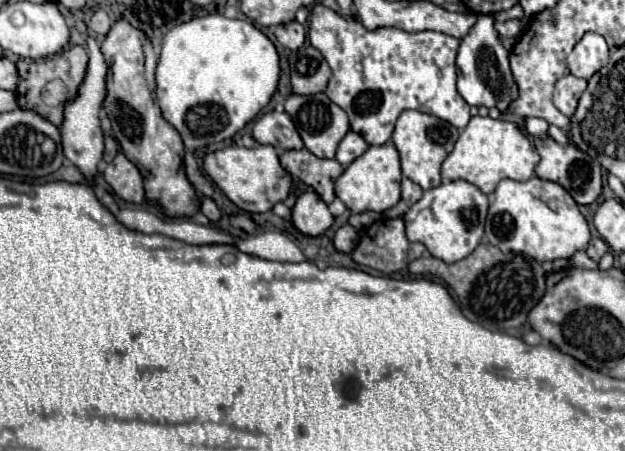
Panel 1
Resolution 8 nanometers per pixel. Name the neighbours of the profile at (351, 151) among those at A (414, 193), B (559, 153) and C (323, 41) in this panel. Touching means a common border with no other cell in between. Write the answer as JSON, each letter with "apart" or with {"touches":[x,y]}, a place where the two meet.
{"A":"apart","B":"apart","C":{"touches":[361,136]}}

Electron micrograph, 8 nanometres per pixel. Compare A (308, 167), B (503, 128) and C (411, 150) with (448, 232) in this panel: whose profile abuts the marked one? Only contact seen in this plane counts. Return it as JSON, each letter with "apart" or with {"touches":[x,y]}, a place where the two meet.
{"A":"apart","B":{"touches":[469,183]},"C":{"touches":[433,187]}}

